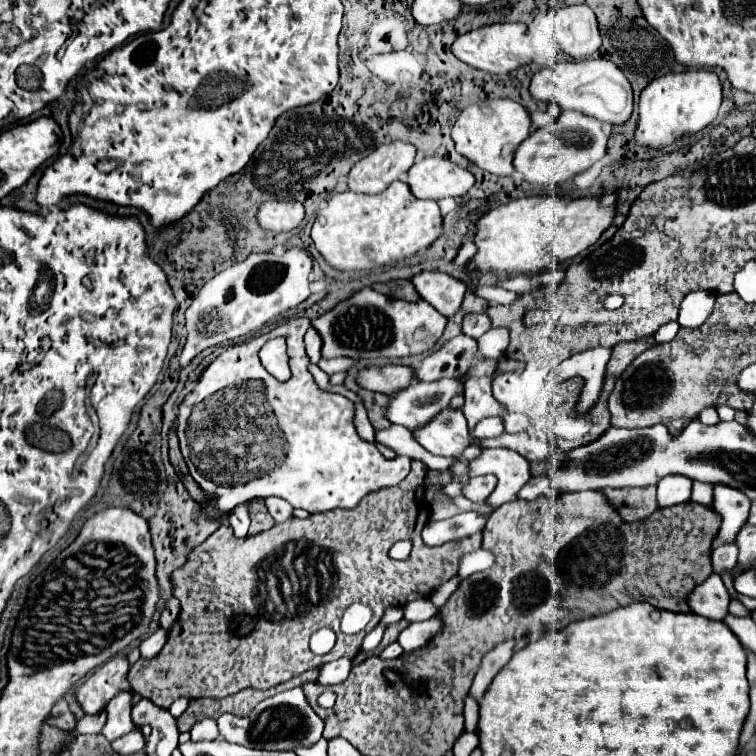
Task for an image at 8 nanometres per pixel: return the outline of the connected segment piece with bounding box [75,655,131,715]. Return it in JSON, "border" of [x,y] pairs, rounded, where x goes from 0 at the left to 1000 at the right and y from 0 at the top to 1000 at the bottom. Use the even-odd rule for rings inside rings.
{"border":[[[155,866],[155,869],[147,869],[139,880],[134,880],[131,885],[126,885],[126,890],[112,898],[104,909],[99,909],[99,927],[107,933],[107,938],[112,940],[112,946],[126,946],[131,940],[136,940],[142,935],[142,930],[160,914],[173,914],[173,906],[171,906],[171,898],[168,898],[168,890],[171,890],[171,874],[165,866]]]}

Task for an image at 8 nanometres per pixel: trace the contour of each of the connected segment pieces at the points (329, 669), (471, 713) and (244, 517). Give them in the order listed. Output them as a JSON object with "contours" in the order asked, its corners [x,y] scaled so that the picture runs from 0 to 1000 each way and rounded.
{"contours":[[[[446,872],[446,874],[439,874],[435,877],[430,877],[427,882],[425,882],[425,893],[422,893],[422,903],[425,906],[443,906],[443,903],[451,903],[456,896],[454,896],[454,888],[456,890],[462,890],[462,885],[464,885],[464,872]]],[[[618,919],[615,922],[615,967],[628,967],[628,956],[631,956],[631,927]]],[[[313,668],[306,681],[303,681],[303,694],[311,705],[311,710],[324,710],[327,708],[327,700],[329,700],[329,671],[327,668]]]]}

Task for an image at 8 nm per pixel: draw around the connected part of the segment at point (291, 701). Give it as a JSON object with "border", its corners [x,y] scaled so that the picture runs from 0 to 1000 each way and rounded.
{"border":[[[398,909],[374,914],[358,925],[345,927],[329,946],[313,948],[308,943],[295,946],[295,978],[303,983],[335,988],[335,991],[361,991],[385,993],[390,988],[417,985],[427,970],[427,951],[422,951],[401,922]]]}

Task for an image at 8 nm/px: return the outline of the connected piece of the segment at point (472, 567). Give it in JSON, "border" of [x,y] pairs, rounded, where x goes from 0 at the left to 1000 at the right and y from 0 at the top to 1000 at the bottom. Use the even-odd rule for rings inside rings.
{"border":[[[631,726],[631,729],[623,729],[618,731],[612,739],[610,739],[610,753],[607,753],[607,761],[615,766],[631,755],[639,755],[639,753],[647,753],[649,747],[655,745],[655,734],[644,726]]]}

